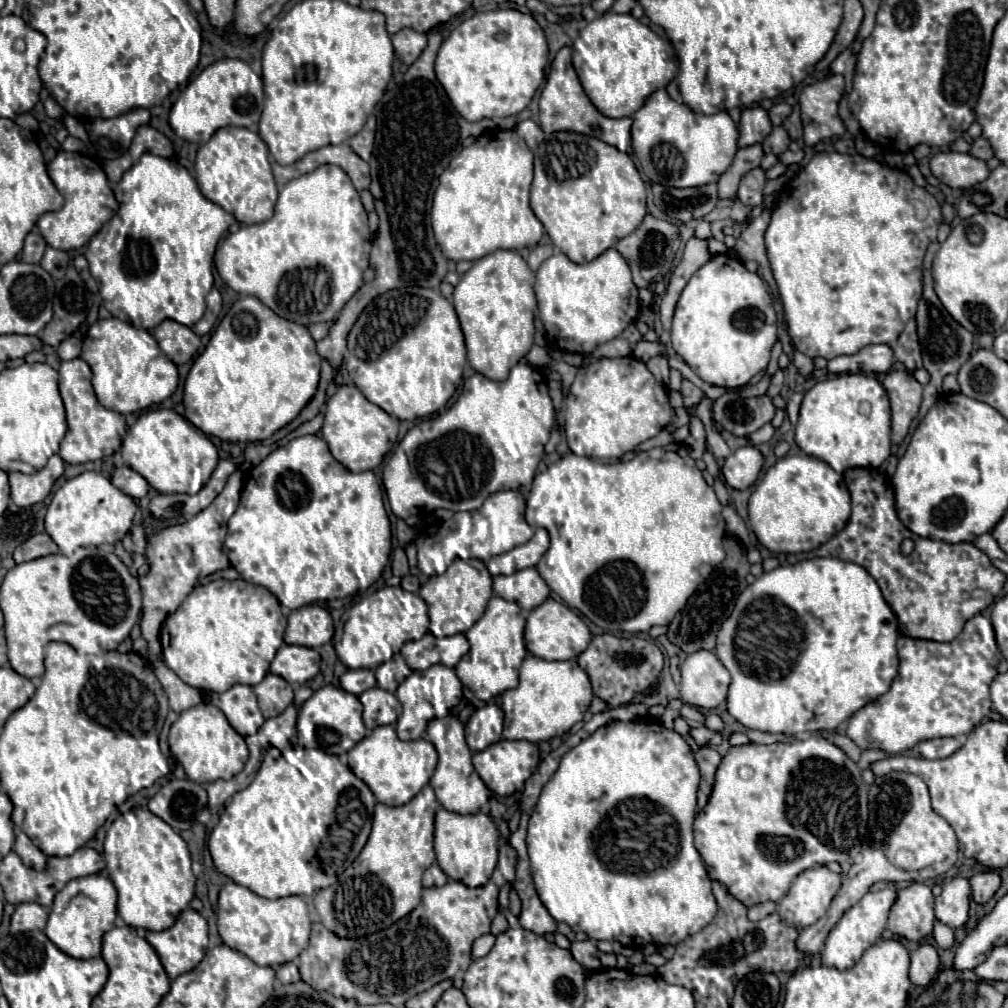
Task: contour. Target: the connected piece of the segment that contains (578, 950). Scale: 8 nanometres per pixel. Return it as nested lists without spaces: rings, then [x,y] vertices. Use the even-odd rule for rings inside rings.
[[[574,940],[570,942],[570,952],[574,956],[574,960],[582,966],[586,966],[590,972],[596,972],[602,968],[600,960],[598,960],[598,948],[594,944],[594,940]]]

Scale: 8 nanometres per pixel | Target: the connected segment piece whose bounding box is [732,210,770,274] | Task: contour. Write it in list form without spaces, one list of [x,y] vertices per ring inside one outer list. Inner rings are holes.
[[[764,210],[760,216],[756,216],[746,228],[744,232],[740,234],[740,238],[736,240],[734,244],[734,252],[744,260],[754,260],[760,264],[760,268],[768,272],[768,258],[766,258],[766,248],[764,248],[764,232],[766,232],[766,226],[770,222],[770,210]]]

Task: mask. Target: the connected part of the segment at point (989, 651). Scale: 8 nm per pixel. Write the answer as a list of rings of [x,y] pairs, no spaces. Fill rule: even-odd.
[[[976,614],[952,642],[940,644],[910,636],[898,638],[900,668],[886,694],[862,706],[848,720],[846,734],[858,748],[878,748],[888,754],[910,750],[922,740],[964,736],[992,710],[990,684],[1002,658],[990,618]]]

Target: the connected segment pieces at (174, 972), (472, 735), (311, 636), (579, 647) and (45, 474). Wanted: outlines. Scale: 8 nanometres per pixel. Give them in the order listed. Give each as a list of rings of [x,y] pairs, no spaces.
[[[186,908],[178,916],[178,920],[176,920],[176,924],[172,928],[162,930],[162,932],[146,932],[146,940],[158,952],[160,962],[166,968],[170,980],[174,980],[180,974],[186,974],[186,972],[194,970],[198,966],[198,962],[204,958],[206,948],[208,948],[208,924],[206,924],[206,920],[196,910]]]
[[[486,704],[478,708],[466,722],[466,742],[472,752],[480,752],[502,738],[502,708],[498,704]]]
[[[310,604],[290,612],[284,642],[318,648],[322,644],[328,644],[332,640],[332,634],[334,628],[330,612],[318,604]]]
[[[548,598],[546,602],[530,610],[526,618],[526,628],[524,628],[524,640],[526,640],[526,650],[532,656],[538,656],[544,660],[572,660],[588,648],[592,636],[588,626],[574,610],[570,610],[562,602]]]
[[[54,454],[48,464],[34,472],[34,474],[22,474],[22,472],[10,472],[10,488],[12,488],[12,502],[16,506],[32,506],[36,502],[42,502],[54,482],[62,476],[64,472],[64,462],[58,454]]]

